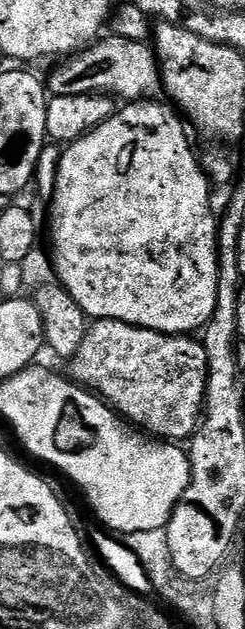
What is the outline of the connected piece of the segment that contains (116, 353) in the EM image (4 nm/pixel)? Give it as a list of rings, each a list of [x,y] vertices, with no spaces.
[[[99,320],[88,329],[81,348],[70,359],[70,377],[106,400],[124,419],[163,440],[187,440],[199,429],[207,396],[207,353],[202,341],[181,334],[163,334],[129,322]]]

